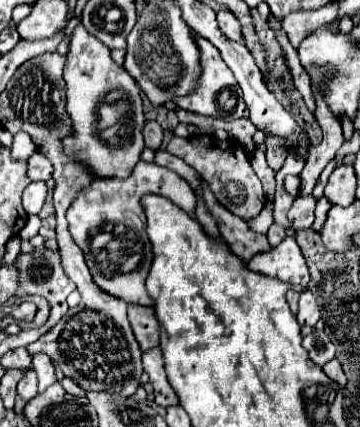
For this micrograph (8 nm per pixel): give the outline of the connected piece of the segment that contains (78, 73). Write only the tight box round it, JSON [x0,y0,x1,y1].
[64,21,144,178]

